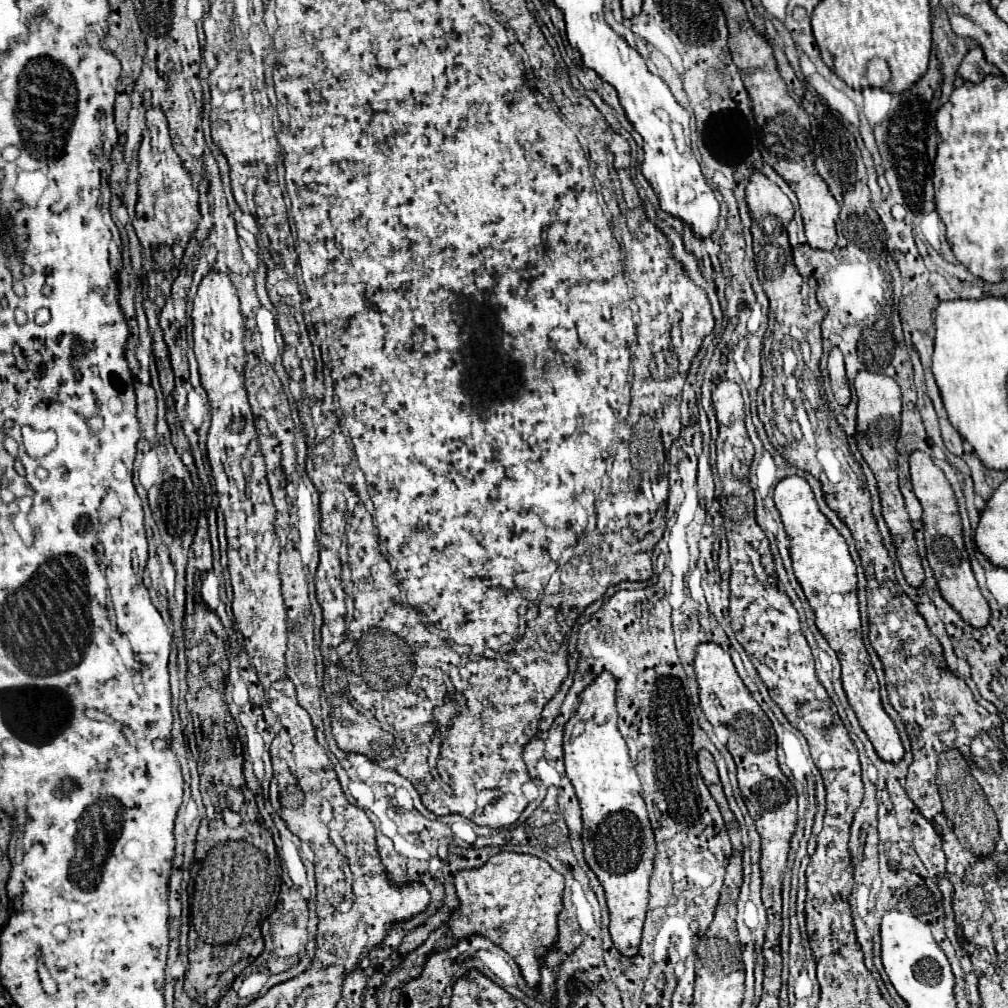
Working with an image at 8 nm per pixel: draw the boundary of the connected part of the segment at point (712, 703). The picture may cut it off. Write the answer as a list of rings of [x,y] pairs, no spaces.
[[[705,642],[697,646],[695,658],[695,676],[699,682],[701,708],[707,720],[717,726],[723,724],[729,730],[727,748],[737,764],[739,788],[749,808],[749,814],[755,818],[757,832],[763,842],[761,852],[761,878],[763,878],[763,898],[769,912],[781,912],[781,884],[783,870],[787,866],[787,854],[791,838],[797,830],[797,792],[791,780],[781,772],[777,764],[777,736],[771,720],[765,716],[761,706],[753,700],[751,692],[739,678],[731,656],[717,644]]]

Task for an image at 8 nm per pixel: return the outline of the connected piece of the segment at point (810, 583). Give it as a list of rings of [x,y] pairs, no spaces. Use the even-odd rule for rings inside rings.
[[[787,476],[775,486],[775,506],[785,524],[787,536],[791,540],[791,560],[795,576],[817,616],[817,628],[837,652],[843,666],[843,688],[853,706],[861,728],[867,732],[877,754],[885,762],[899,762],[905,754],[899,732],[883,710],[879,696],[879,682],[871,666],[871,658],[861,640],[861,620],[859,620],[859,602],[857,602],[857,576],[855,562],[847,550],[845,538],[835,530],[835,526],[819,510],[815,494],[809,482],[801,476]]]

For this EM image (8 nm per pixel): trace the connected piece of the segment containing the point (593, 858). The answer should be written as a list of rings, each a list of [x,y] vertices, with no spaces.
[[[601,672],[579,694],[579,708],[565,724],[563,750],[565,770],[583,812],[585,860],[605,888],[613,944],[623,956],[635,956],[641,944],[649,878],[657,848],[641,796],[639,776],[631,764],[627,744],[617,728],[615,680],[609,672]]]

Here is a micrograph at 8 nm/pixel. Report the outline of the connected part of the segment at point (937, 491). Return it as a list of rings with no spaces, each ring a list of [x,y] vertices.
[[[913,452],[909,456],[911,466],[911,482],[915,496],[923,506],[923,526],[925,526],[925,546],[927,546],[927,560],[935,572],[937,584],[941,588],[943,598],[969,622],[973,628],[983,628],[989,624],[991,608],[983,598],[977,580],[973,576],[967,550],[963,546],[963,530],[957,500],[953,494],[951,484],[947,482],[945,474],[933,464],[933,460],[925,452]]]

